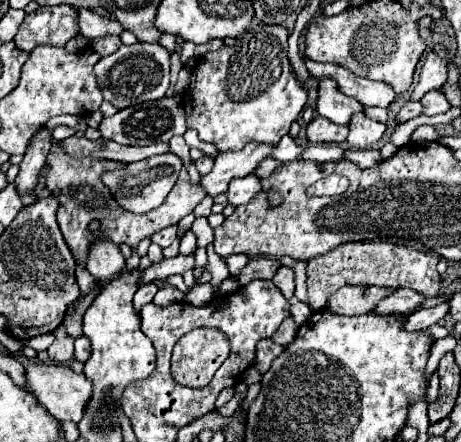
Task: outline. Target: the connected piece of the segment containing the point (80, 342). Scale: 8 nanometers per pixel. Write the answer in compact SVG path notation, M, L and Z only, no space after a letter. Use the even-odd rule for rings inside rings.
M79 336L75 338L75 360L81 360L85 362L89 358L89 352L91 352L91 342L87 340L87 336Z

